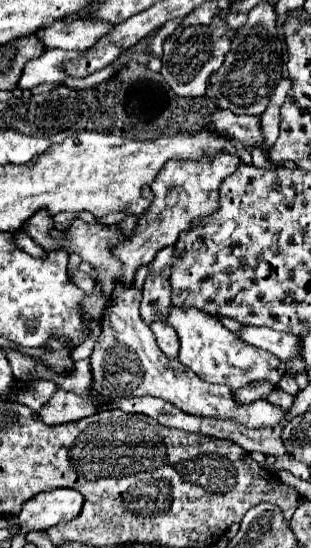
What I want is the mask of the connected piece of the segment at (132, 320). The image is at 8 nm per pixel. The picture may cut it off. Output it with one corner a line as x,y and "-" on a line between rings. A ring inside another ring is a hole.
40,210
28,218
28,222
20,228
26,236
30,236
36,244
40,244
44,250
58,250
64,248
68,254
78,254
84,262
88,262
94,268
94,278
100,284
104,298
110,300
110,304
104,310
102,316
102,334
96,340
94,352
90,356
92,374
94,374
94,394
92,398
80,398
70,392
56,394
40,408
38,416
48,426
58,426
66,422
76,422
84,416
92,416
98,412
98,404
108,398
122,398
122,396
156,396
162,398
176,408
180,408
186,414
202,416
202,418
216,418
216,420
232,420
238,424
244,424
248,428
272,428
280,424
288,410
282,406
270,404
268,400
256,400
250,404
242,404
234,398
232,390
228,386
220,384
208,384
200,380
190,368
186,368
180,360
168,358
156,344
156,336
148,328
148,324
140,318
140,300
142,292
134,286
128,286
120,280
122,276
122,264
114,256
112,246
120,244
124,240
122,228
118,224
86,224
80,218
74,218
68,230
64,230
64,238
54,238
50,232
54,230
54,220
48,210

